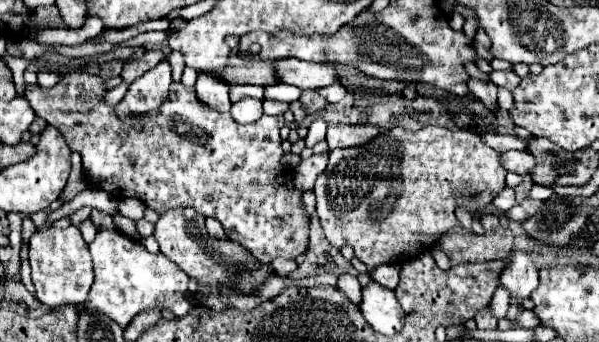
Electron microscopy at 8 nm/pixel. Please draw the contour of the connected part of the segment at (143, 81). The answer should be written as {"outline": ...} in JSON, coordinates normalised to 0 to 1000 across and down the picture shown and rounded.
{"outline":[[[272,173],[262,196],[245,208],[239,225],[232,225],[225,243],[215,249],[212,278],[189,313],[192,336],[222,377],[239,377],[242,365],[229,354],[229,342],[242,342],[252,325],[259,325],[282,272],[285,249],[285,190],[279,173]]]}

